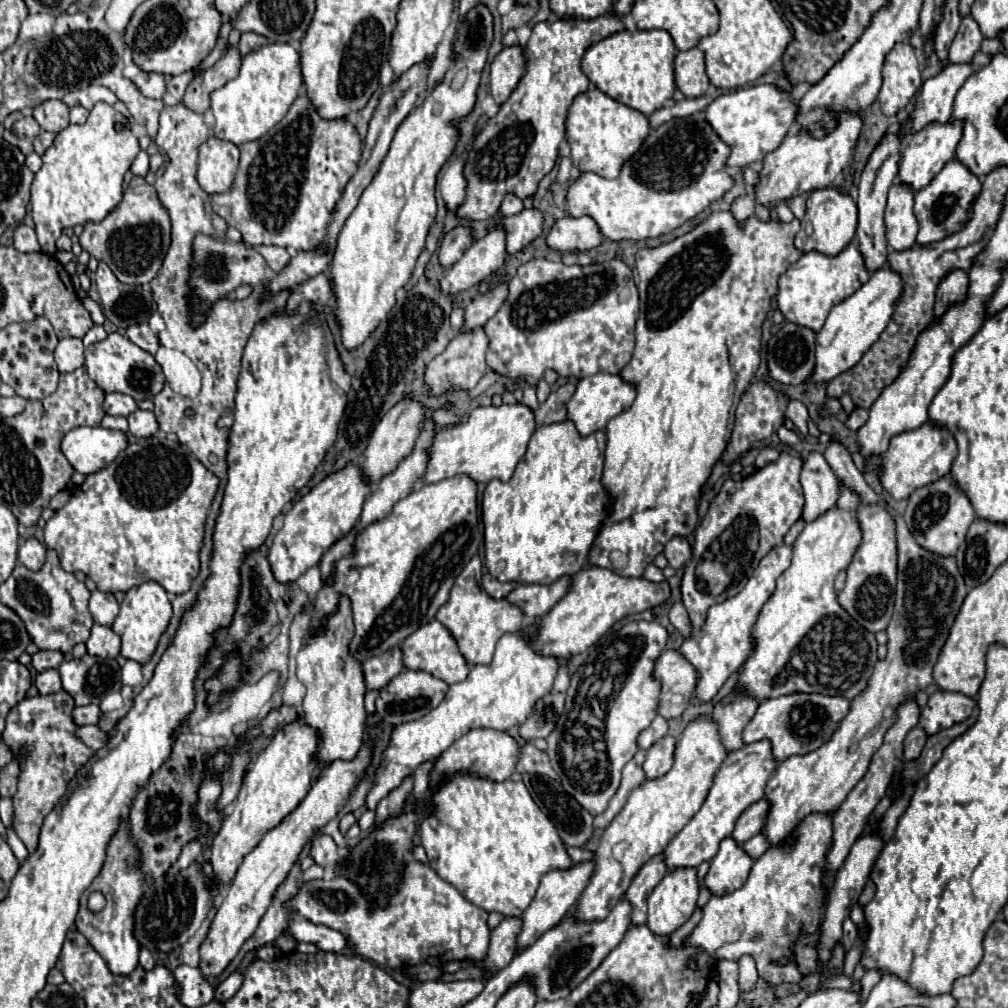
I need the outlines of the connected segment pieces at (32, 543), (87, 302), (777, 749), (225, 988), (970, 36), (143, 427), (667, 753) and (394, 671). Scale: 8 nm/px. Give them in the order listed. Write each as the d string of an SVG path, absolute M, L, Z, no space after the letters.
M30 538L18 548L18 560L28 570L40 570L46 560L46 546L42 542L38 542L36 538Z
M86 296L82 302L84 302L84 308L90 312L92 320L94 320L96 324L102 324L102 322L104 322L104 314L102 314L102 308L100 308L100 304L98 304L98 302L94 302L90 296Z
M794 692L788 696L778 696L772 700L760 702L754 718L744 728L744 742L752 744L756 740L768 738L772 742L772 752L776 760L784 760L794 754L806 754L820 748L832 732L838 728L838 722L848 714L850 702L840 696L824 694L804 694Z
M232 972L226 980L222 980L220 984L218 984L218 988L216 988L216 994L214 994L214 998L216 1000L220 1000L220 1002L226 1002L226 1000L230 1000L236 992L238 992L238 988L240 988L240 984L244 982L244 974L242 972Z
M972 16L962 18L960 30L958 30L958 34L952 40L952 46L948 50L950 62L954 62L954 64L972 62L972 56L980 50L982 40L984 40L984 36L982 36L976 20L972 20Z
M136 410L136 412L132 412L132 416L128 416L128 424L130 424L130 434L138 436L138 438L154 436L156 430L160 428L156 424L154 412L148 412L148 410Z
M666 734L656 744L652 744L652 748L648 748L646 760L644 760L646 778L664 776L670 770L674 762L674 746L676 746L676 738Z
M400 646L390 648L388 652L384 652L380 656L372 656L372 660L366 660L362 664L364 680L366 680L366 690L384 688L384 684L388 684L392 678L396 678L404 668L406 666L402 662Z

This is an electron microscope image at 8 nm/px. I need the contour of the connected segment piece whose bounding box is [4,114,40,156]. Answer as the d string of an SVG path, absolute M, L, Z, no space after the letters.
M28 114L24 118L20 118L18 122L14 122L12 128L4 130L4 140L8 140L12 146L18 146L26 156L30 152L34 152L32 142L34 138L40 134L40 126L38 122Z

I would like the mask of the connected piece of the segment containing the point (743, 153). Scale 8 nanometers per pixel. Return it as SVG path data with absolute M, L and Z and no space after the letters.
M760 84L742 88L732 94L718 96L706 108L706 120L712 124L716 134L732 148L728 166L748 166L764 160L764 156L776 150L782 138L792 130L798 116L798 102L790 100L790 92L780 90L776 84Z

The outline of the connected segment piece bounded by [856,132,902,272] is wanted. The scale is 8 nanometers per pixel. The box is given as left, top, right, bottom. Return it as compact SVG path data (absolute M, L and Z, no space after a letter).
M886 132L880 140L880 144L874 148L870 154L866 168L860 176L858 184L858 230L856 230L856 242L860 252L864 254L866 268L868 272L876 272L886 264L888 256L888 242L886 242L886 228L884 228L884 208L886 208L886 194L888 188L896 180L898 172L898 162L900 162L900 146L902 146L902 136L898 132Z

